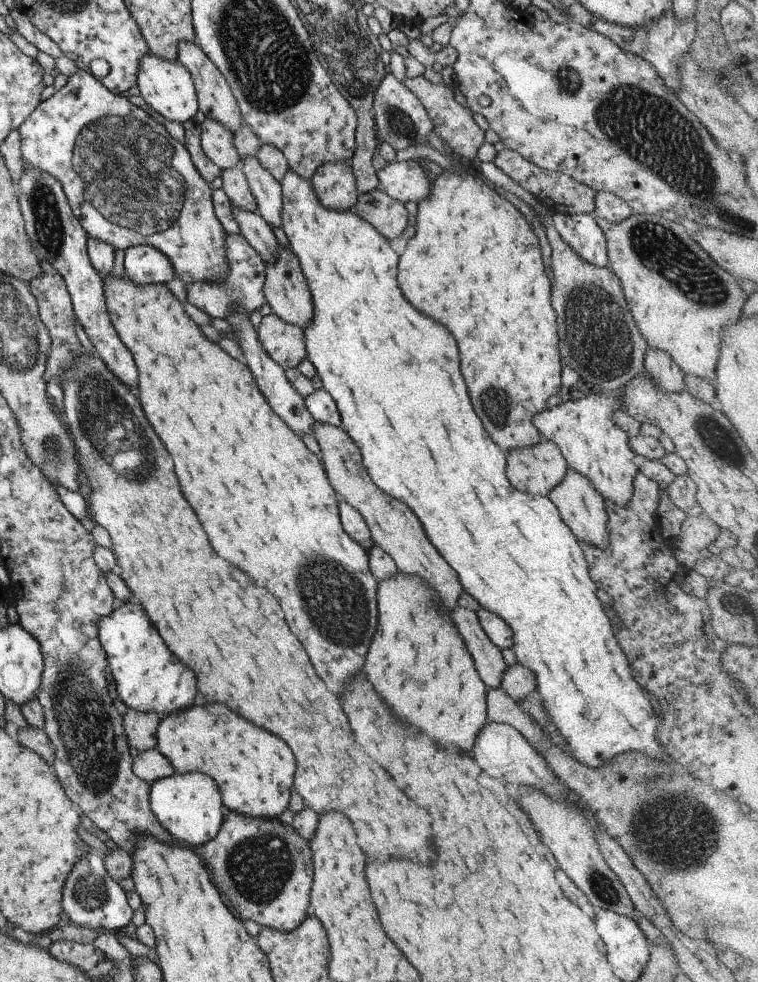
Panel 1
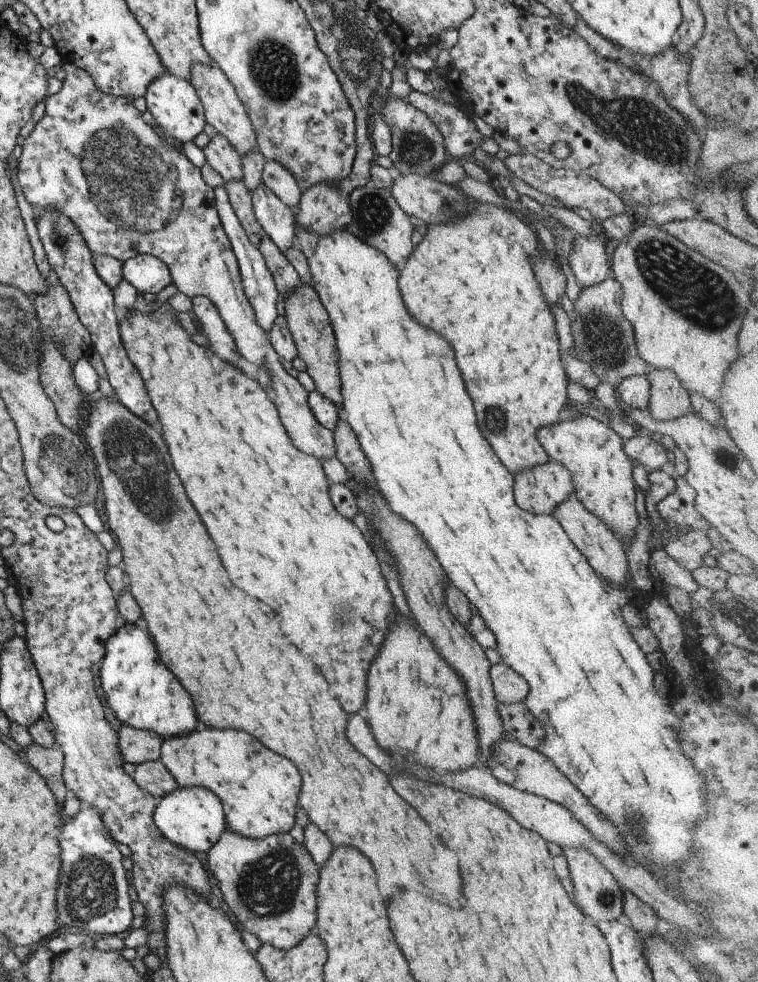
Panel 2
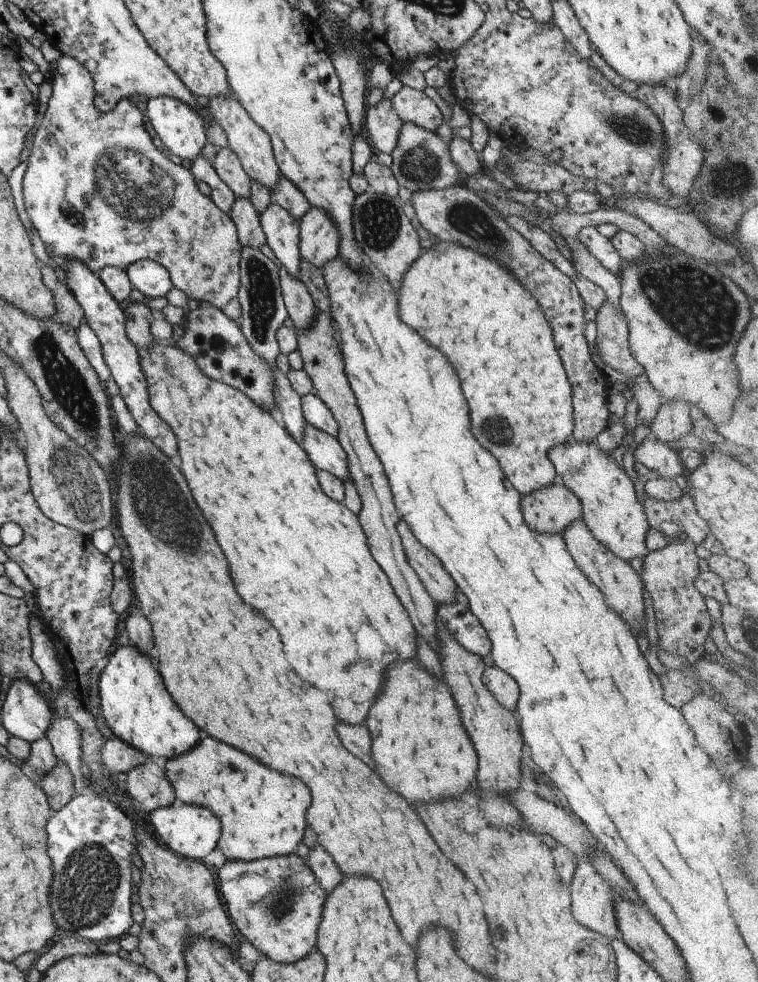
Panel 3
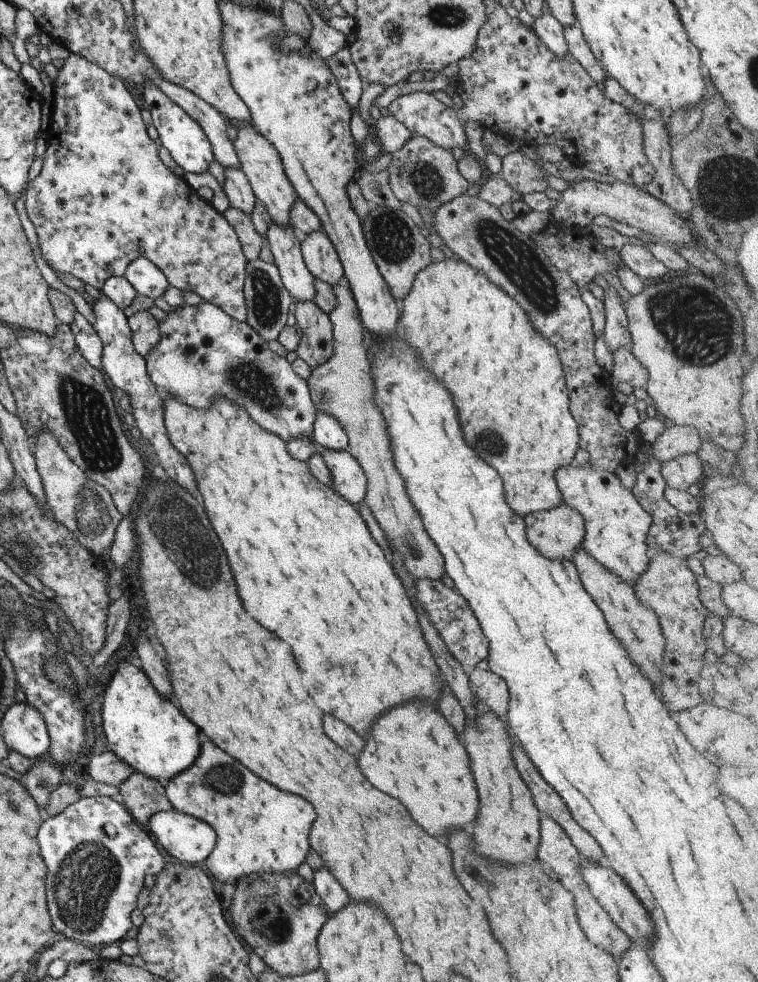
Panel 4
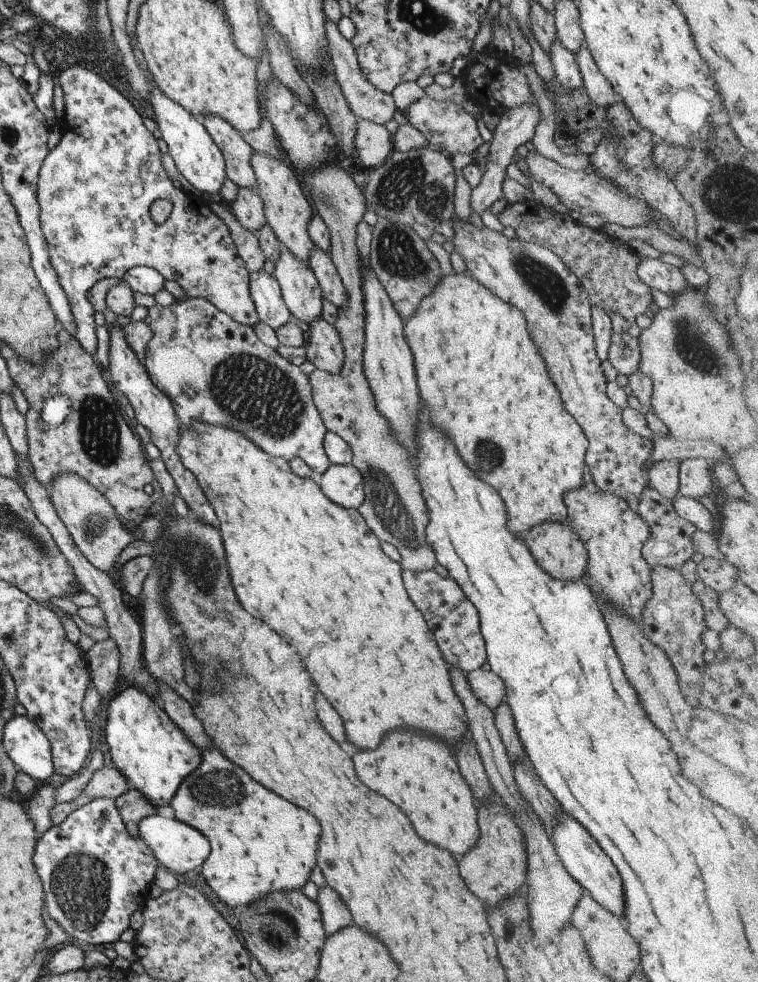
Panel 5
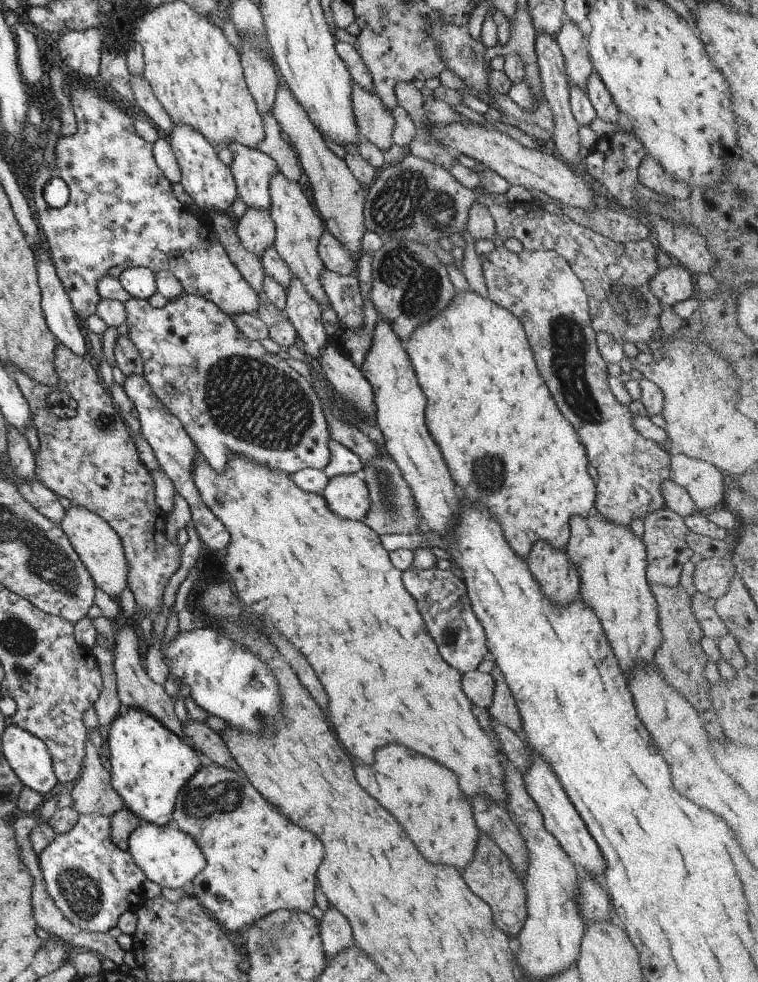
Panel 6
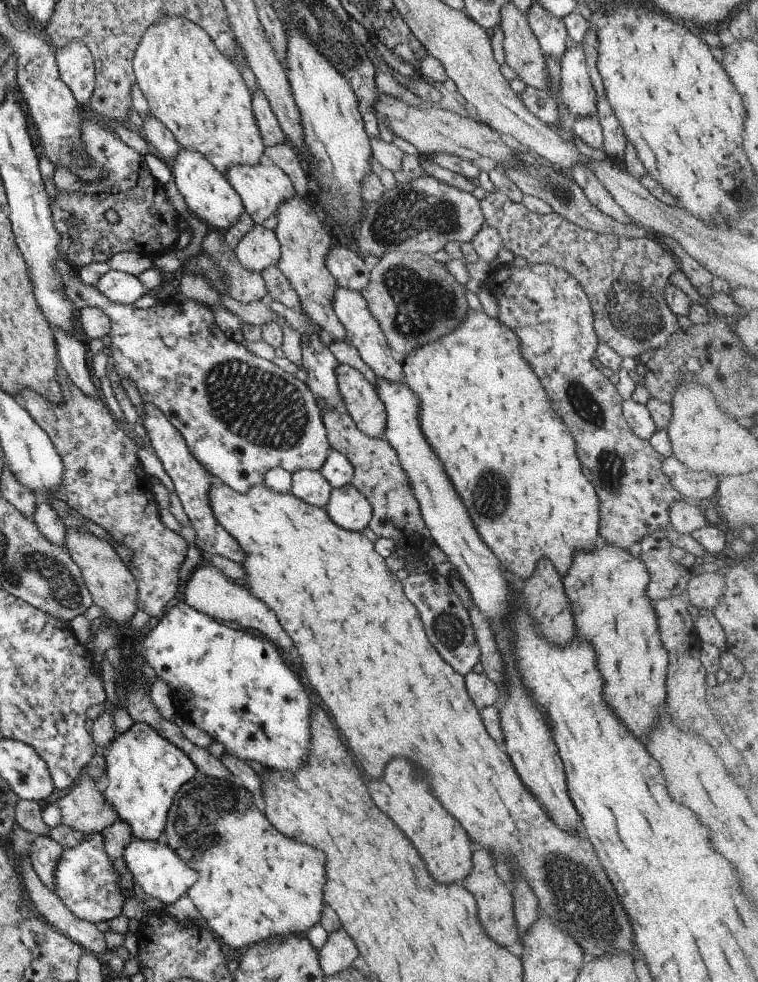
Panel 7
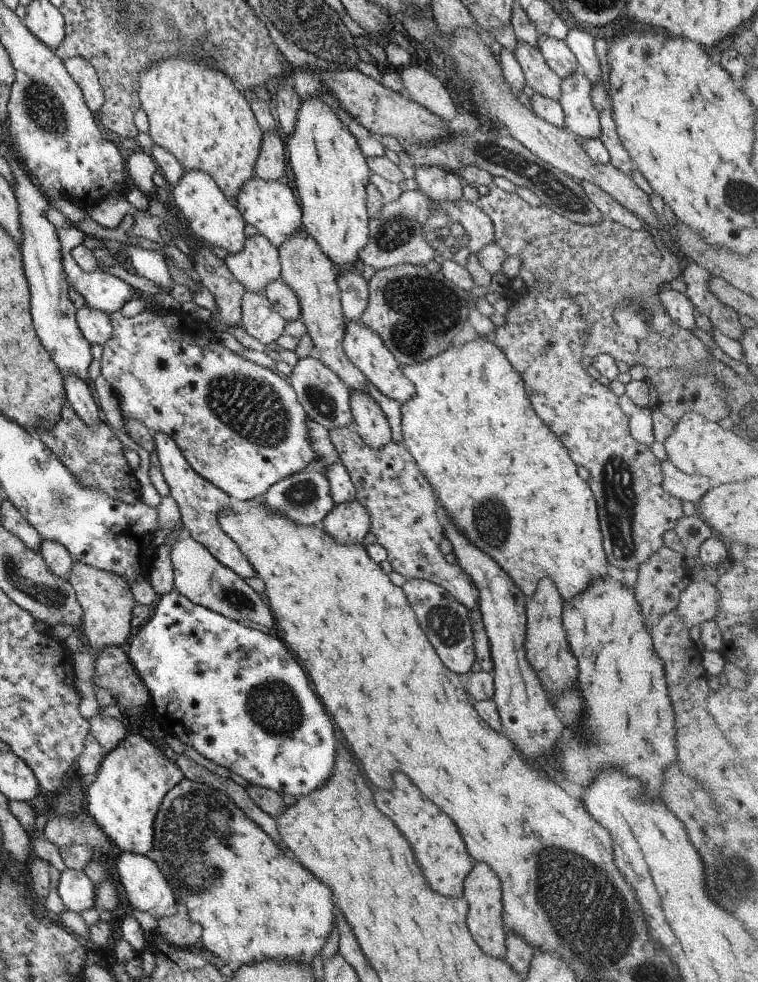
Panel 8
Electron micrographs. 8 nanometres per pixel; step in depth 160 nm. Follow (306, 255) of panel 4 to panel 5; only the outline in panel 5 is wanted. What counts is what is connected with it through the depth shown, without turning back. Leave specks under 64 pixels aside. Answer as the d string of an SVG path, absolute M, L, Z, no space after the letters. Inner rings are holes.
M313 245L309 249L306 263L320 286L322 298L329 300L337 308L342 307L346 303L346 292L330 254Z

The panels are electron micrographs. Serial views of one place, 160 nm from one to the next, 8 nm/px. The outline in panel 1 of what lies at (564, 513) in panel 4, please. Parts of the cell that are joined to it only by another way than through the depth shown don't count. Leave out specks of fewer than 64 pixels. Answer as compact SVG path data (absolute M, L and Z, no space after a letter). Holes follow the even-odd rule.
M539 438L533 446L507 452L505 476L511 486L527 492L547 496L563 478L566 460L553 442Z

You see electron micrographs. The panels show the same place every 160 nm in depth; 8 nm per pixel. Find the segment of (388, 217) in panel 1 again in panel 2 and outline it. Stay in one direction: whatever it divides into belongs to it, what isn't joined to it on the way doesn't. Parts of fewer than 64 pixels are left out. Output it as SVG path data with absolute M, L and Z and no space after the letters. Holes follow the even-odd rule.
M371 182L354 188L347 195L351 220L346 224L345 229L365 244L373 245L377 250L381 250L401 270L405 258L411 254L411 248L413 248L409 238L414 227L409 222L409 216L397 206L389 189L378 189Z

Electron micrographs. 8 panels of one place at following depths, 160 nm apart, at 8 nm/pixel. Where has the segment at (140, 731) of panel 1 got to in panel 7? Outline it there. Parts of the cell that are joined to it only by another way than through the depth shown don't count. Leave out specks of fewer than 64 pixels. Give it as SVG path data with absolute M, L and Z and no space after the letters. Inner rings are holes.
M86 772L81 773L71 791L56 804L60 810L60 822L79 831L82 836L90 832L100 833L118 819L118 814Z

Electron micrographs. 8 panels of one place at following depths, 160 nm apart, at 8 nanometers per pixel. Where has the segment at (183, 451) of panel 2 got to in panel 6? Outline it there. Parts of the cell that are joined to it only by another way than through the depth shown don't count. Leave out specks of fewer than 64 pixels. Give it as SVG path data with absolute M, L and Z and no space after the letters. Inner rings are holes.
M229 454L227 464L225 464L223 472L219 472L219 474L213 472L206 462L197 455L196 461L193 462L193 483L205 507L221 522L221 525L229 534L229 544L223 550L223 554L225 554L223 564L225 564L227 574L233 580L235 597L251 614L256 616L259 614L263 620L271 622L273 628L281 636L285 636L305 656L305 660L313 668L315 676L319 678L323 690L327 692L327 698L329 698L329 722L331 722L331 726L335 730L335 736L339 738L339 742L347 750L347 754L351 758L355 758L355 760L361 760L363 764L369 764L369 762L373 762L373 750L375 748L381 748L381 746L385 746L389 742L395 742L395 744L401 744L405 748L411 748L413 752L429 756L429 758L441 762L445 768L453 770L453 774L457 774L457 782L459 782L459 788L461 788L463 794L471 796L471 794L483 793L496 803L506 806L502 787L504 770L496 757L496 750L492 746L492 740L477 724L473 714L473 704L459 690L459 674L457 674L457 670L453 670L451 666L447 666L443 662L443 658L437 652L437 646L433 644L431 636L425 632L425 624L423 624L419 612L415 610L415 602L407 594L407 590L403 588L402 571L393 568L393 564L387 557L388 552L379 543L377 534L367 528L362 521L341 520L339 516L335 516L327 508L320 494L311 494L311 492L300 490L293 484L291 477L287 476L287 474L283 474L279 470L271 470L271 468L263 466L263 464L257 464L257 462L249 462L241 454Z

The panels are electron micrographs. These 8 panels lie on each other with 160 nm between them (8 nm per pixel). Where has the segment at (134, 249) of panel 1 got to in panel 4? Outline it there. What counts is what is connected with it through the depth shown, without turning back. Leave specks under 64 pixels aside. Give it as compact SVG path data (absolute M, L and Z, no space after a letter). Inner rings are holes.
M145 257L132 260L125 269L124 277L135 289L136 294L142 294L155 300L162 296L168 287L165 275Z

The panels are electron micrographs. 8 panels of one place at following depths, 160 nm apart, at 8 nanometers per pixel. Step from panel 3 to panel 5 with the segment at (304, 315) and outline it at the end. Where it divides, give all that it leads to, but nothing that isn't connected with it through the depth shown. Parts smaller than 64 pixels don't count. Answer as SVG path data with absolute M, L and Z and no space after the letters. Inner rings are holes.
M320 316L318 319L308 322L305 327L309 331L308 341L303 346L305 350L305 361L310 362L315 369L325 371L326 373L337 374L343 362L342 344L333 325L325 322Z

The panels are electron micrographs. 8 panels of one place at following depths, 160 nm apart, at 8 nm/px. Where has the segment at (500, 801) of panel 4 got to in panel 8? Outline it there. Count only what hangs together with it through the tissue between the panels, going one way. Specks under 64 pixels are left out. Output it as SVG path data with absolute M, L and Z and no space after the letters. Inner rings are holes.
M477 862L473 864L473 870L467 874L467 878L463 880L463 898L469 904L469 912L467 912L467 928L473 934L473 940L477 942L477 946L495 956L495 958L503 958L505 954L505 930L503 930L503 922L501 922L501 888L497 882L497 876L489 870L489 866Z

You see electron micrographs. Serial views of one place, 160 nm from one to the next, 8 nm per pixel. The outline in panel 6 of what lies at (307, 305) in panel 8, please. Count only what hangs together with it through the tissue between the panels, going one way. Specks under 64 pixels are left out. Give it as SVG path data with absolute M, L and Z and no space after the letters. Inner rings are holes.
M278 171L269 180L269 197L272 204L269 204L268 214L274 225L273 248L277 252L277 256L281 258L281 262L285 262L290 276L295 276L303 284L305 292L317 302L320 309L330 306L319 283L321 270L325 270L317 253L319 238L323 234L321 218L313 212L309 200L301 192L300 186L296 182L289 182Z

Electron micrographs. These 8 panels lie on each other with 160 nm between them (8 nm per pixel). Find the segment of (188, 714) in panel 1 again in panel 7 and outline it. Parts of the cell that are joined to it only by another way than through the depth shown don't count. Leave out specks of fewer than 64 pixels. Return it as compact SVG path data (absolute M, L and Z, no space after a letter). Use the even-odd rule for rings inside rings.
M197 771L193 778L184 782L173 796L171 806L167 811L163 832L157 840L170 846L171 850L198 874L197 880L186 890L186 895L192 900L193 906L203 920L203 924L211 928L211 932L221 943L227 944L229 948L235 948L235 950L237 948L241 950L243 946L253 944L253 942L258 943L263 939L281 938L289 933L304 936L304 932L310 926L319 923L319 915L321 914L321 908L323 908L323 904L321 904L323 882L325 882L325 878L323 878L323 874L325 874L323 872L323 854L319 850L315 850L313 846L299 844L299 842L295 842L292 838L287 838L287 836L275 830L275 827L265 818L265 815L255 807L250 796L251 794L243 786L237 784L235 780L205 776L201 774L201 771Z

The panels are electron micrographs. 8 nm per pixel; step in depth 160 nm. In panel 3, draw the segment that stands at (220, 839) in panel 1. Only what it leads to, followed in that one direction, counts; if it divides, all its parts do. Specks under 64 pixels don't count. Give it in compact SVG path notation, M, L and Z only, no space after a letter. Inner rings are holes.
M287 854L287 856L273 856L273 858L259 858L259 860L251 860L251 862L245 862L243 860L231 860L231 862L225 861L217 868L217 880L219 880L219 892L223 895L223 900L227 902L227 914L231 923L235 927L235 931L239 937L248 943L251 943L253 947L263 956L277 962L279 964L293 964L301 958L305 958L311 950L314 949L316 942L316 933L318 930L319 922L321 920L321 912L323 910L324 901L326 900L326 893L321 890L321 886L317 884L311 870L304 864L304 861L297 856L297 854ZM283 872L291 872L291 884L285 886L285 888L291 888L293 894L297 896L295 904L289 904L285 898L283 898ZM257 878L265 892L261 898L257 900L247 900L241 892L245 892L247 888L253 888L251 886L251 880Z

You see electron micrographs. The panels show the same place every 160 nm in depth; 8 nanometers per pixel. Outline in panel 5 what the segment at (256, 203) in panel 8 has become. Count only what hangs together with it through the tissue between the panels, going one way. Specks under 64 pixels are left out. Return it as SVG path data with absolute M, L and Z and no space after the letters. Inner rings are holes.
M205 113L198 119L222 154L226 177L238 188L255 189L256 182L249 164L249 157L254 150L245 144L239 132L220 116Z

